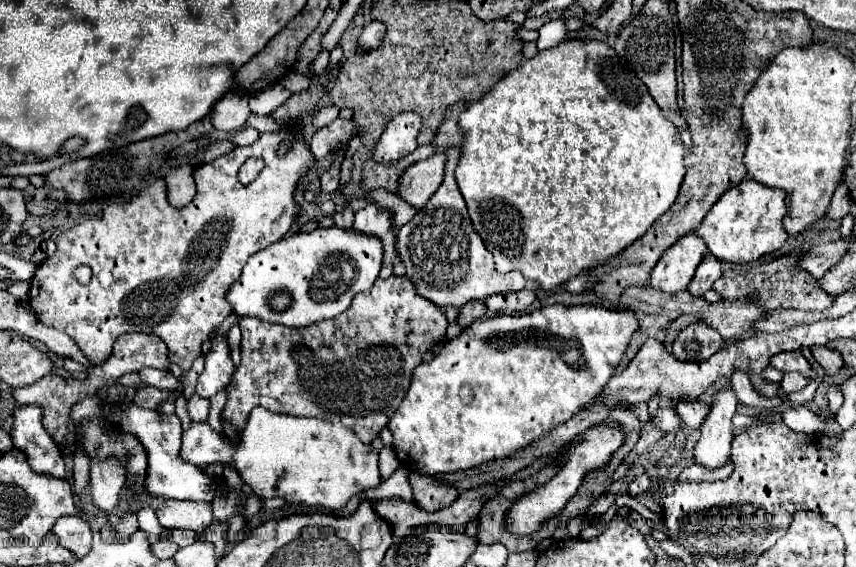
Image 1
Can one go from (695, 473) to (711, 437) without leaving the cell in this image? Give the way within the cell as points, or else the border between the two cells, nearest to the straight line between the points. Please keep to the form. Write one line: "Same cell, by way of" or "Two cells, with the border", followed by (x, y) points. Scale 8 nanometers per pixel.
Two cells, with the border (695, 463), (704, 466), (708, 470), (715, 470), (725, 466), (726, 462), (729, 462), (730, 459)

